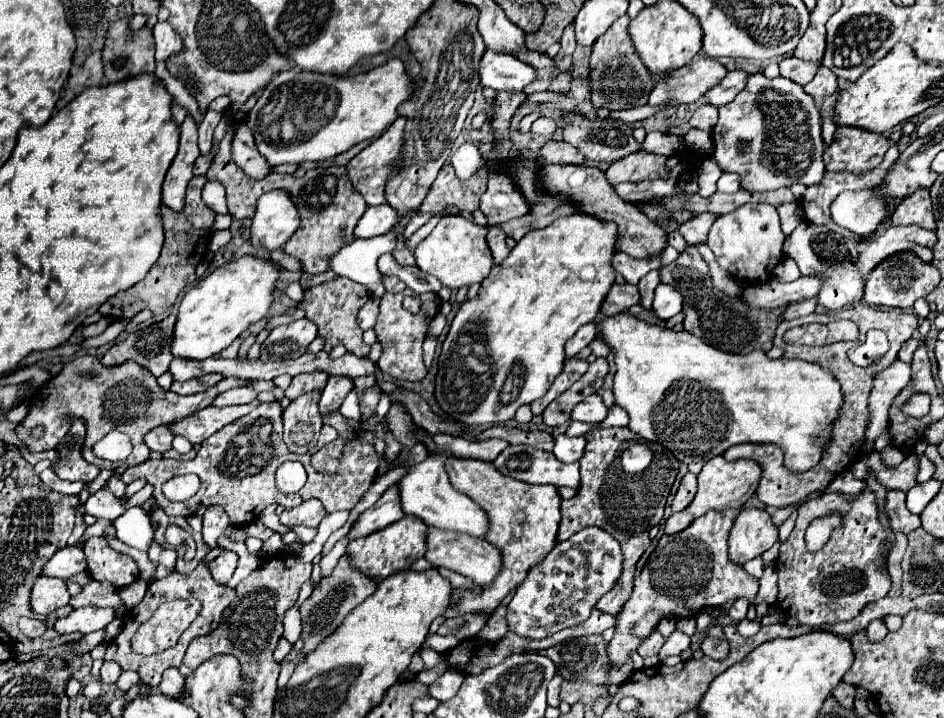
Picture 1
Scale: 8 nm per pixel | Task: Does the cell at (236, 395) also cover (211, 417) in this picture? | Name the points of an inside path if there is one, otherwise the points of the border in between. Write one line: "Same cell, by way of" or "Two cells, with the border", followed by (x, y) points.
Two cells, with the border (212, 405), (218, 408), (223, 408), (228, 406), (250, 404), (250, 402), (257, 400)

